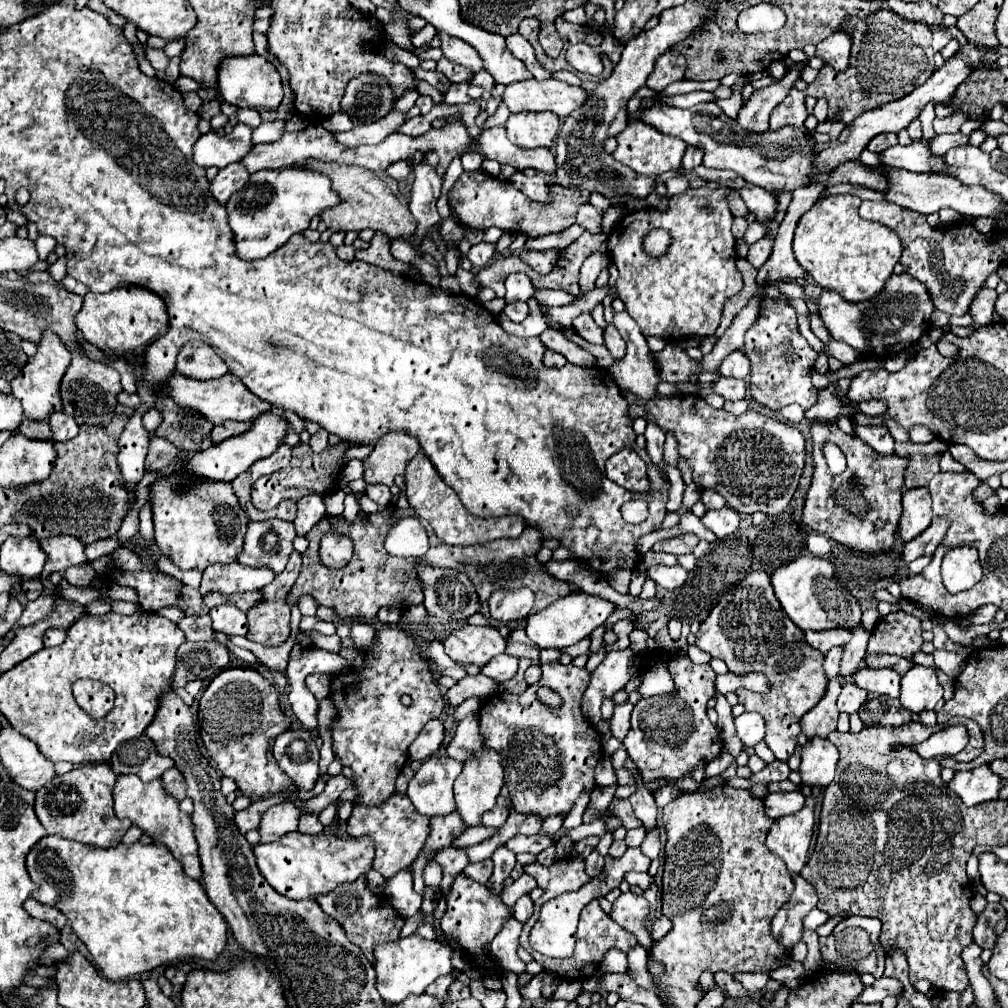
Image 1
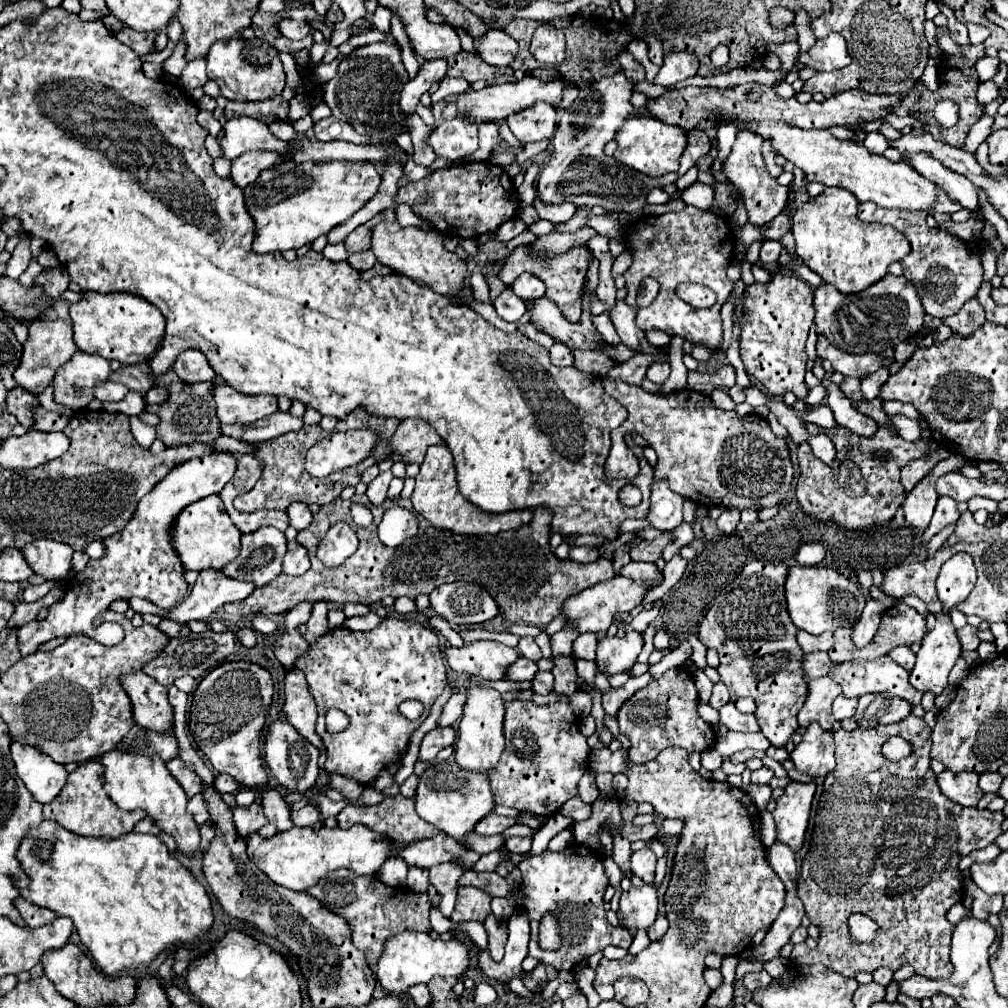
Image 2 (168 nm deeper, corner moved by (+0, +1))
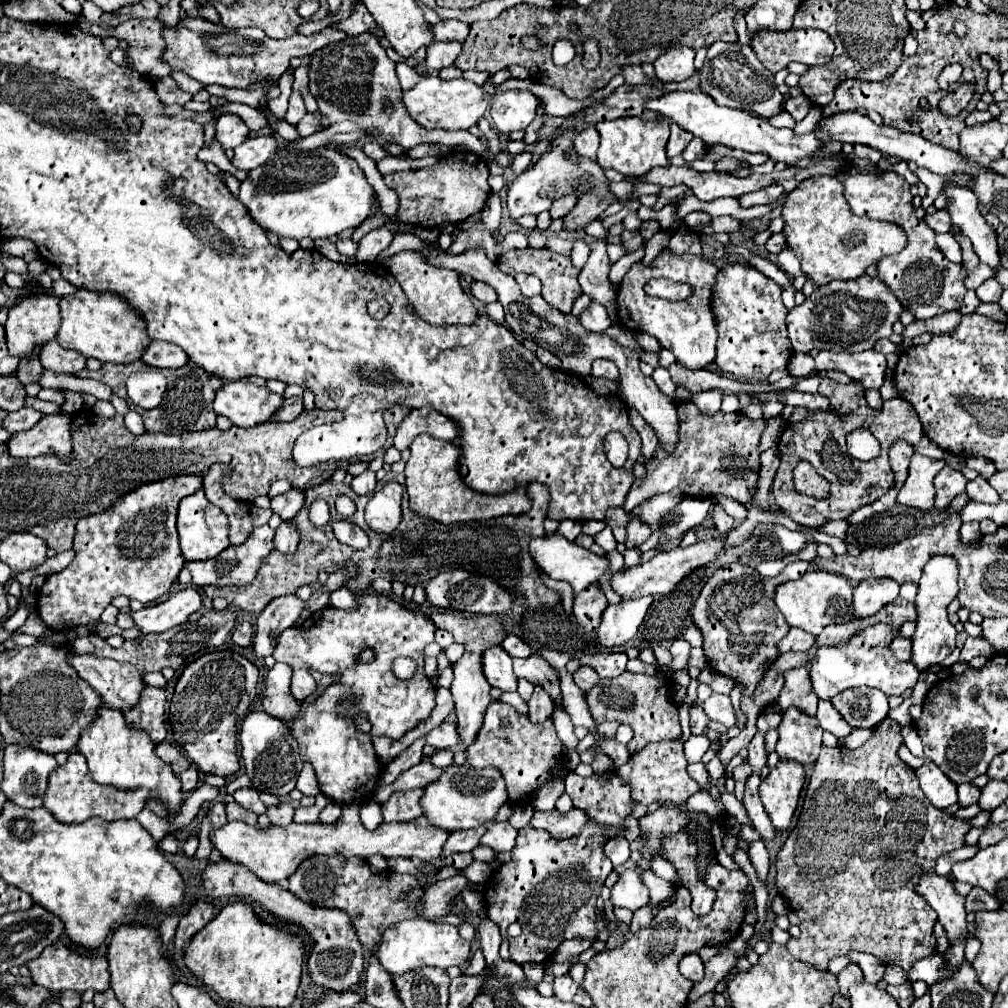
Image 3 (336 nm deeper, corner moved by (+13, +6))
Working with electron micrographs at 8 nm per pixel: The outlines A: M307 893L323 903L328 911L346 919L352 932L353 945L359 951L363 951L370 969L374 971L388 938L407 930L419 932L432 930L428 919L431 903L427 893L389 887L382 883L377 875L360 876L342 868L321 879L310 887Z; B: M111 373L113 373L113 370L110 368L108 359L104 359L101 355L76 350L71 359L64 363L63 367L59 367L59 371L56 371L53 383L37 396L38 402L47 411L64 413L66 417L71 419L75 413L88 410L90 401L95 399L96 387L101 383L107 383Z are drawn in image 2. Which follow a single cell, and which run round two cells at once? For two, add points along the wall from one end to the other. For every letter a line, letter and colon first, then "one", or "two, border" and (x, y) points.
A: one
B: two, border (53, 383), (52, 398), (58, 404), (74, 413)

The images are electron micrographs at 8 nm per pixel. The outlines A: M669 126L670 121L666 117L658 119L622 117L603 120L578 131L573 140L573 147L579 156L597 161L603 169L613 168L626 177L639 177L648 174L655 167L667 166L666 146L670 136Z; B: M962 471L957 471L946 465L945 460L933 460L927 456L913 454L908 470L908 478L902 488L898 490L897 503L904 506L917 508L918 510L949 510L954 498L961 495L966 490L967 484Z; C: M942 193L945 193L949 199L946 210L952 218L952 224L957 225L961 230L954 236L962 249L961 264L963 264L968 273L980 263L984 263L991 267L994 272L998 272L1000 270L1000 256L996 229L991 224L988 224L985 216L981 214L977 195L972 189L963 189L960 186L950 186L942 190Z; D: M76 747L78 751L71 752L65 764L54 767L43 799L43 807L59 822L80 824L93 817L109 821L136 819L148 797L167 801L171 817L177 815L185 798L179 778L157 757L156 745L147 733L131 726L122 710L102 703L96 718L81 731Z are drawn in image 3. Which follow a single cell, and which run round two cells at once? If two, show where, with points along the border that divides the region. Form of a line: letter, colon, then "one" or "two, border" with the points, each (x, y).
A: two, border (595, 125), (594, 128), (599, 136), (596, 160)
B: two, border (946, 465), (933, 479), (935, 490), (933, 505), (935, 507)
C: two, border (962, 231), (972, 247), (981, 262)
D: two, border (78, 750), (86, 761), (90, 776), (99, 784), (126, 790), (144, 787), (150, 796)

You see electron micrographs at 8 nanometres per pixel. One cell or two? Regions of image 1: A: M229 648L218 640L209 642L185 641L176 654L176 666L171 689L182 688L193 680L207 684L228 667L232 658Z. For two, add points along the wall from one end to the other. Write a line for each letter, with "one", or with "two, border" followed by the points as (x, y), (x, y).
A: one

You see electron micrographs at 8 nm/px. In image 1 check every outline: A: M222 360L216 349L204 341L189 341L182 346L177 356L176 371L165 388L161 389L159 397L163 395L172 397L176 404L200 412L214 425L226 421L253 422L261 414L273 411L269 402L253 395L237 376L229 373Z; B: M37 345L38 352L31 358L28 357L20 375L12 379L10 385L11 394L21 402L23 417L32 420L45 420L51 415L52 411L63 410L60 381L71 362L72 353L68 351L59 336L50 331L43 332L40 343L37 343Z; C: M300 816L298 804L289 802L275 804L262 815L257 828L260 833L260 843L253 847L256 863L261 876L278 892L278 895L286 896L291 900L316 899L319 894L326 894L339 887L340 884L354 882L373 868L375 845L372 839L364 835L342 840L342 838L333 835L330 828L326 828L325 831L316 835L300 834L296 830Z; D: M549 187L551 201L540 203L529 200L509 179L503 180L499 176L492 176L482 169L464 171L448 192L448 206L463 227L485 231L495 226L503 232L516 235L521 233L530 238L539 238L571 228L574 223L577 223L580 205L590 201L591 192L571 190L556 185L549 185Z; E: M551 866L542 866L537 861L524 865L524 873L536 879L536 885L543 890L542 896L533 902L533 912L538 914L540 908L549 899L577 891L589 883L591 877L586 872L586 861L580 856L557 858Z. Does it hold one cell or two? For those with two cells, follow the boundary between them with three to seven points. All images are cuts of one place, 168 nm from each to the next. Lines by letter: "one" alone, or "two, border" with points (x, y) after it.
A: two, border (176, 371), (192, 379), (212, 379), (229, 373)
B: one
C: two, border (296, 831), (289, 831), (277, 839), (260, 843)
D: one
E: one

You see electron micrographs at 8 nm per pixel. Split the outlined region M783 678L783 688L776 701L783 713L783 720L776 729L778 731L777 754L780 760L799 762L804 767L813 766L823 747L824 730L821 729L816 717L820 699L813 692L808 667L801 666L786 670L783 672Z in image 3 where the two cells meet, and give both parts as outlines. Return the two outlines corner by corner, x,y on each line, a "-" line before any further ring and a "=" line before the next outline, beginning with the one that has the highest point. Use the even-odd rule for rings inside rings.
801,666
783,672
783,688
777,703
781,710
795,706
805,714
816,715
819,697
813,692
808,667
=
795,706
783,710
783,720
778,728
776,751
780,760
799,762
804,767
817,762
824,730
816,715
805,714

